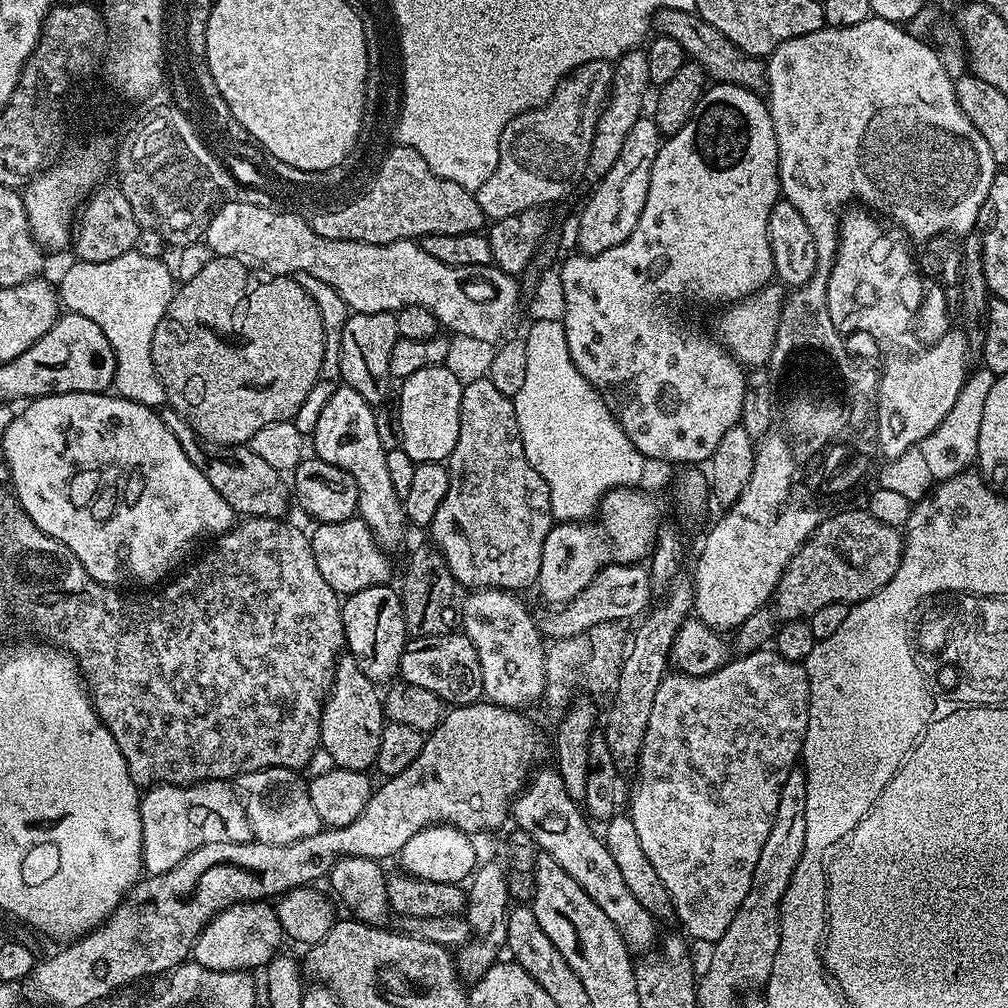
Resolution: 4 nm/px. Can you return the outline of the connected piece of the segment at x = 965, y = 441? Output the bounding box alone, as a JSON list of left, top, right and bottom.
[918,366,993,481]

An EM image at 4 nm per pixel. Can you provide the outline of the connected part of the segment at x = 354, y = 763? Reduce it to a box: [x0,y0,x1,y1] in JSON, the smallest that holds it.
[320,655,385,773]

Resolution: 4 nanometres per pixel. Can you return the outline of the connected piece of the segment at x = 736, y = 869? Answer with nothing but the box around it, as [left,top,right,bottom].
[630,650,808,942]

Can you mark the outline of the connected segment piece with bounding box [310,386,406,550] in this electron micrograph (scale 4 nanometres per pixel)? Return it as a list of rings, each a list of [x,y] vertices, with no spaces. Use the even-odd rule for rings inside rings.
[[[339,386],[328,396],[328,401],[320,408],[316,416],[316,425],[310,432],[310,448],[314,451],[315,459],[322,462],[330,462],[330,466],[338,466],[338,470],[346,470],[350,478],[354,478],[354,486],[358,486],[358,516],[366,522],[366,526],[374,534],[374,538],[380,547],[385,550],[393,550],[404,540],[404,528],[406,529],[406,517],[404,515],[404,502],[401,496],[394,490],[390,483],[390,470],[386,466],[387,451],[382,446],[382,438],[378,438],[378,426],[374,426],[376,409],[373,405],[358,394],[358,390],[347,386]]]

